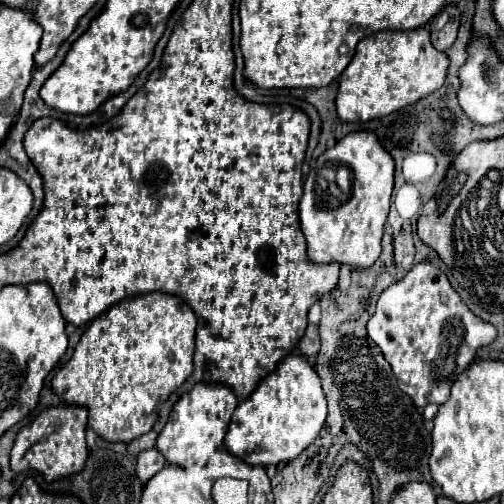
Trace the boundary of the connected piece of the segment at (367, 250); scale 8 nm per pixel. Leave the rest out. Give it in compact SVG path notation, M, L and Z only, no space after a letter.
M351 132L341 138L333 148L325 150L317 160L313 170L307 174L305 192L299 202L299 222L307 238L307 252L313 262L327 264L349 264L353 268L369 268L381 254L381 236L383 224L389 214L391 192L395 178L395 160L381 146L375 132Z

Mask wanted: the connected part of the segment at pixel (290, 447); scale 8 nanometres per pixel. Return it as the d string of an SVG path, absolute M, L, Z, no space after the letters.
M303 354L285 356L269 378L263 378L249 398L233 412L225 434L225 448L249 466L277 466L299 456L321 432L327 416L327 400L321 378Z

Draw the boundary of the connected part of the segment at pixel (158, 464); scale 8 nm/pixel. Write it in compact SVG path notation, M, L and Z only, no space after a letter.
M149 448L149 450L143 450L139 456L137 456L137 476L141 478L141 482L149 482L163 466L165 466L165 458L163 454L157 450L157 448Z

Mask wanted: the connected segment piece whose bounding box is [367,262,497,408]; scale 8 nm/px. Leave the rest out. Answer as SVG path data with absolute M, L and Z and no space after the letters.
M421 262L415 264L403 280L397 284L391 284L377 302L377 310L371 316L367 324L369 336L377 346L381 348L385 360L391 364L393 374L397 378L397 386L411 396L415 406L427 406L427 404L443 404L449 398L449 390L453 382L459 378L463 370L469 368L479 348L491 346L497 338L497 330L493 324L481 320L475 316L459 298L459 294L453 290L447 276L433 264Z

